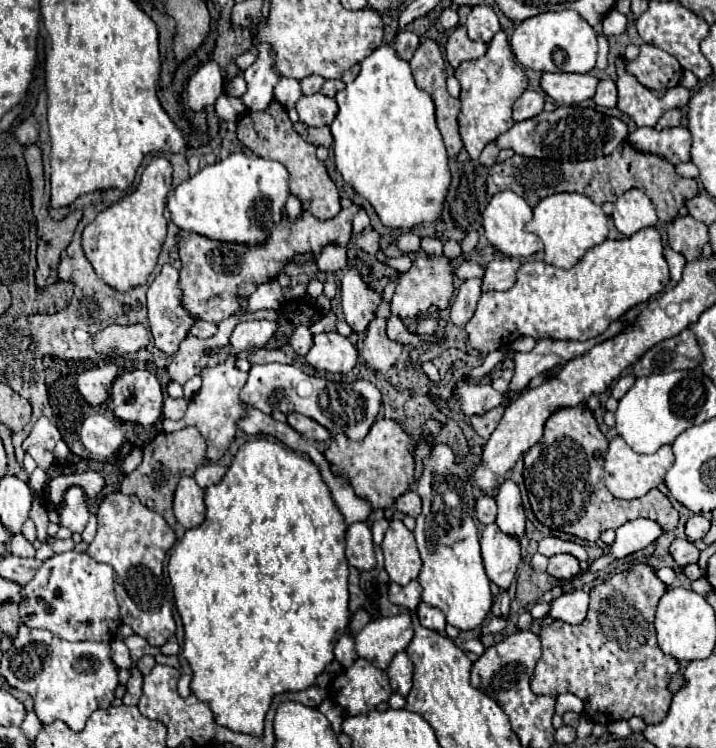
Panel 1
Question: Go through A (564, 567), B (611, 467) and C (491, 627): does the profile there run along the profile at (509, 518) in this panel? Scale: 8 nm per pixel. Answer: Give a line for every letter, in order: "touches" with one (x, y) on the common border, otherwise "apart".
A: apart
B: apart
C: apart

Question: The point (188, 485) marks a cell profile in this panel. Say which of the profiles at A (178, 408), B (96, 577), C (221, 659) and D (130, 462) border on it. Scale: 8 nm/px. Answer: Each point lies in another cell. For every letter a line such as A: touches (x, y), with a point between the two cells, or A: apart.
A: apart
B: apart
C: touches (204, 515)
D: apart

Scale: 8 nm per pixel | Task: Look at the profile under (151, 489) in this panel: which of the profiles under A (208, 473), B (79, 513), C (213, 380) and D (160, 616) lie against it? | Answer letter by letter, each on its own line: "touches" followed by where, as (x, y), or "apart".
A: touches (198, 467)
B: apart
C: touches (199, 433)
D: touches (148, 507)

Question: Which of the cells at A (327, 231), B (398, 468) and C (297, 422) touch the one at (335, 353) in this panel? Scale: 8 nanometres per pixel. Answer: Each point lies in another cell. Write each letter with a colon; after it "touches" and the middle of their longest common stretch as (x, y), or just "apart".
A: apart
B: apart
C: apart

